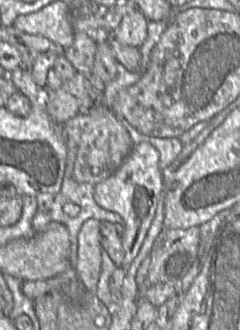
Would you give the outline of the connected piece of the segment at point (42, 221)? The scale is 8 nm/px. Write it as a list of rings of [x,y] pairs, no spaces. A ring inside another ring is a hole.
[[[66,140],[66,146],[67,146],[67,157],[66,157],[66,165],[65,165],[65,171],[64,176],[61,184],[61,188],[57,194],[54,195],[54,201],[52,204],[51,209],[48,212],[43,212],[38,210],[32,220],[32,226],[36,233],[43,231],[46,226],[50,222],[59,222],[66,226],[69,232],[69,238],[70,238],[70,264],[74,268],[76,261],[77,261],[77,248],[78,248],[78,234],[81,229],[82,224],[90,218],[97,219],[99,221],[109,221],[112,223],[120,223],[121,225],[124,225],[123,218],[112,211],[106,210],[102,207],[100,207],[94,200],[93,193],[94,193],[94,186],[90,183],[84,183],[84,182],[77,182],[73,178],[73,167],[76,160],[76,153],[77,153],[77,144],[73,140]],[[66,203],[75,203],[80,207],[80,211],[77,216],[75,217],[69,217],[66,215],[63,211],[63,206]]]

